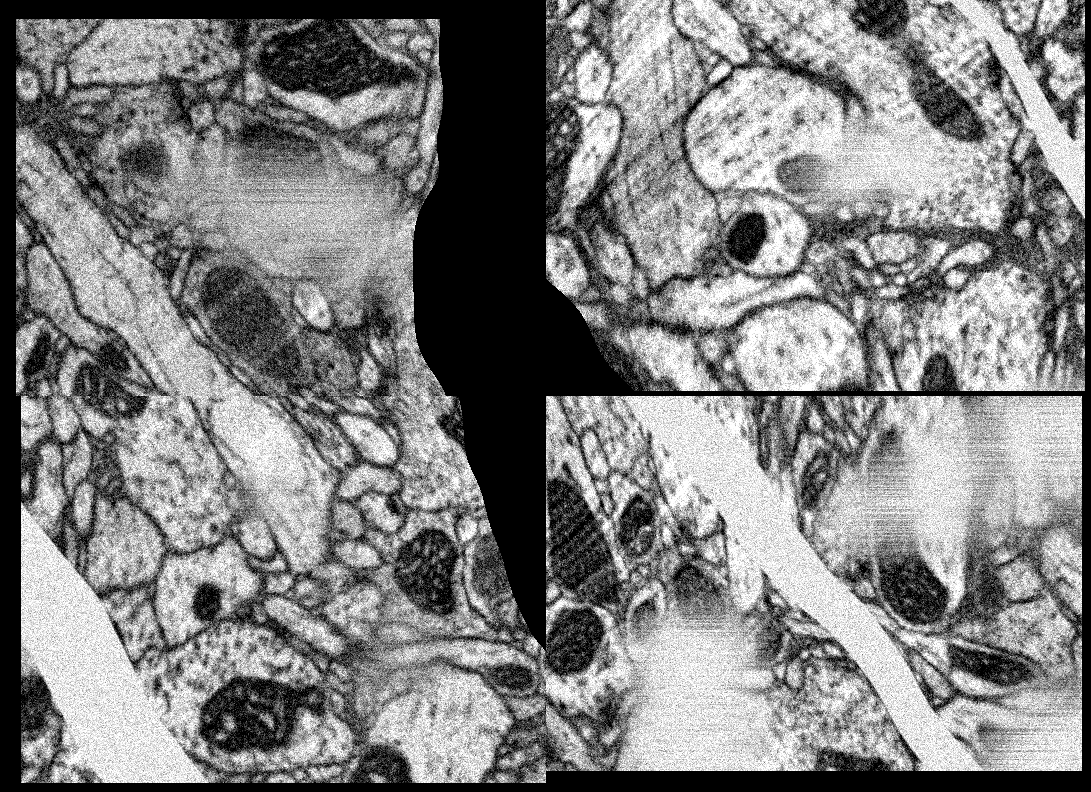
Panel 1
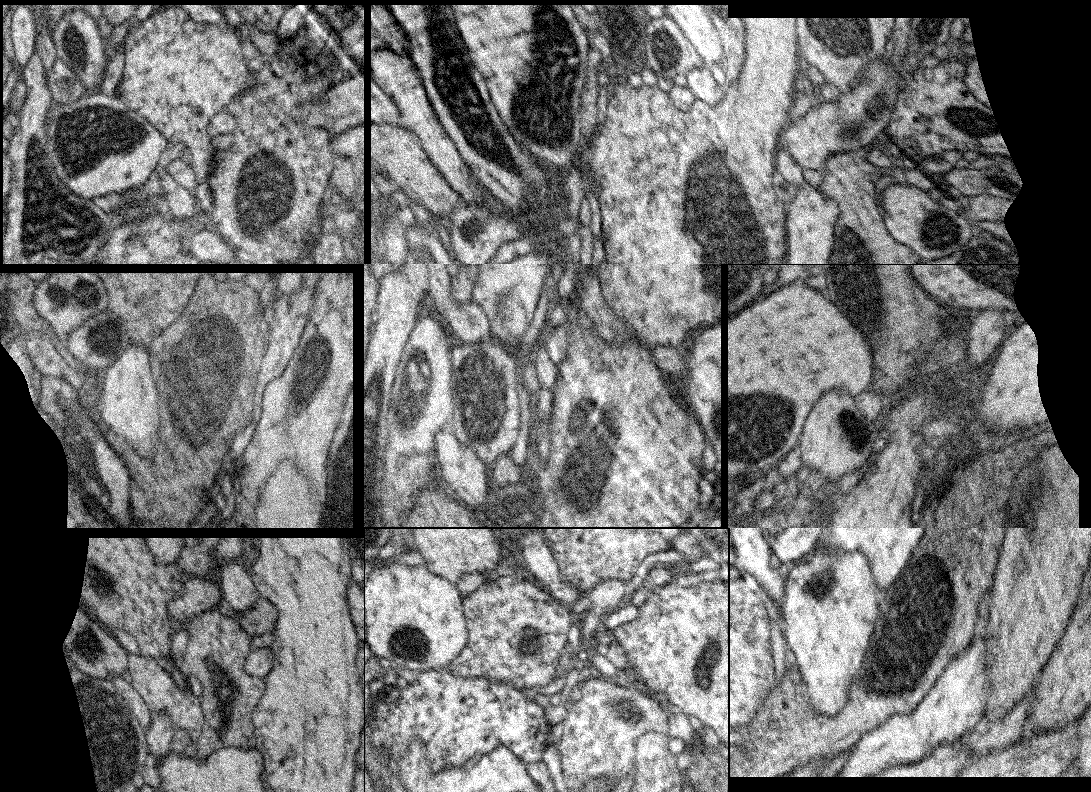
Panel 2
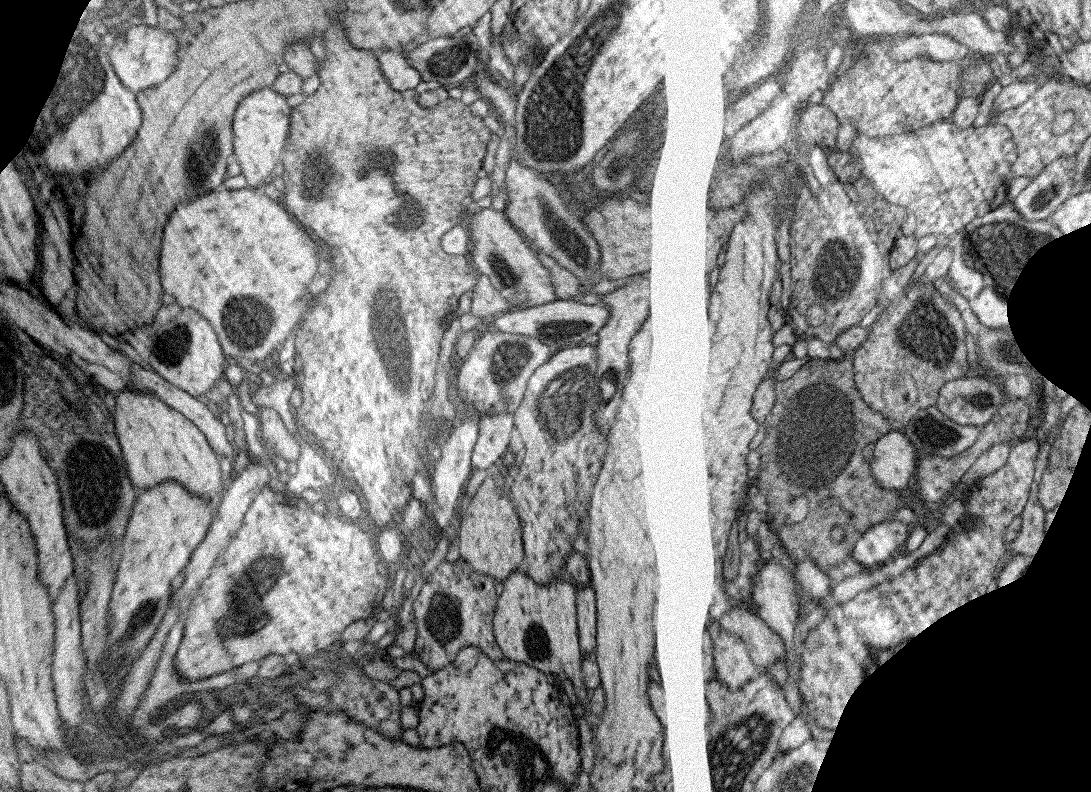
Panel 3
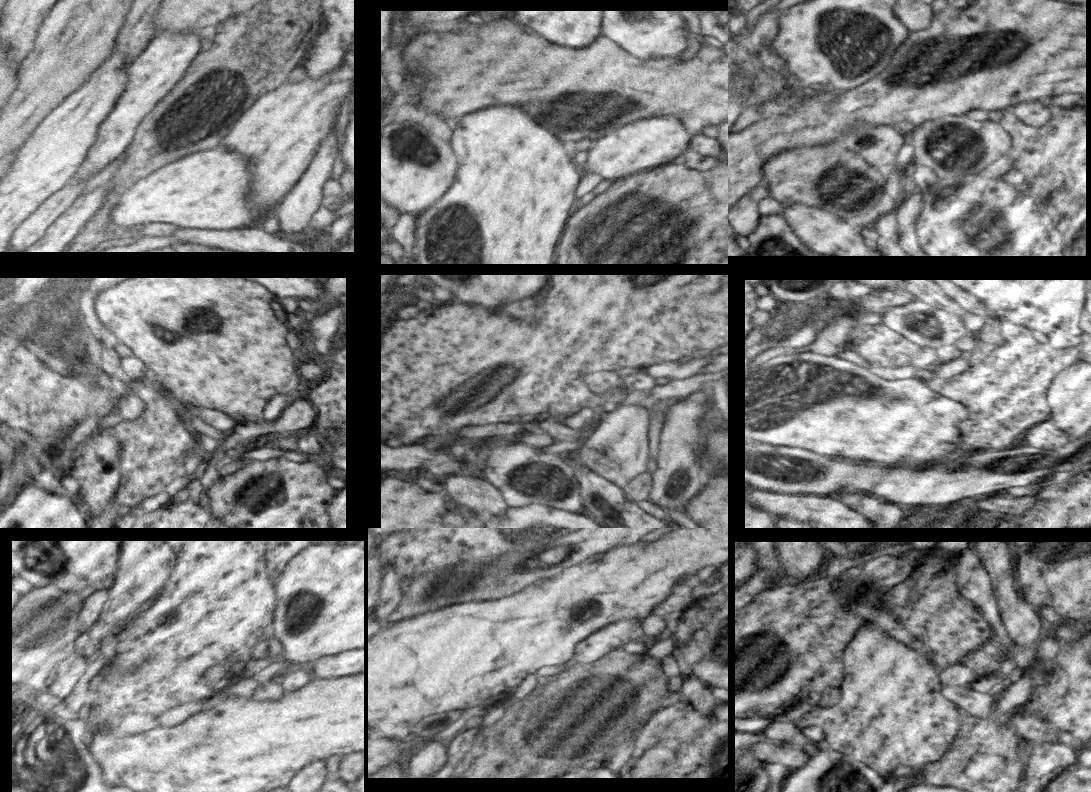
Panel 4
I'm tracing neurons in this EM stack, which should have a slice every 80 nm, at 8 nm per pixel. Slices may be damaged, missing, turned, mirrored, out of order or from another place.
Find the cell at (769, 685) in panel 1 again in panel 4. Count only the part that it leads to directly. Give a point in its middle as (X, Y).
(741, 214)

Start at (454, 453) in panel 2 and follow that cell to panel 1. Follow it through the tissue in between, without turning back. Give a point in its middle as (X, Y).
(77, 456)

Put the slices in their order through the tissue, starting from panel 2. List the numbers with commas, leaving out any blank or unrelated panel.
2, 4, 3, 1

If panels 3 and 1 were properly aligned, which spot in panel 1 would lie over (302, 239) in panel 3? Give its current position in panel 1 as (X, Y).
(817, 80)

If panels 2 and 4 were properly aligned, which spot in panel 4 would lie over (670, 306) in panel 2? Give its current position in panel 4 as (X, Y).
(574, 310)

